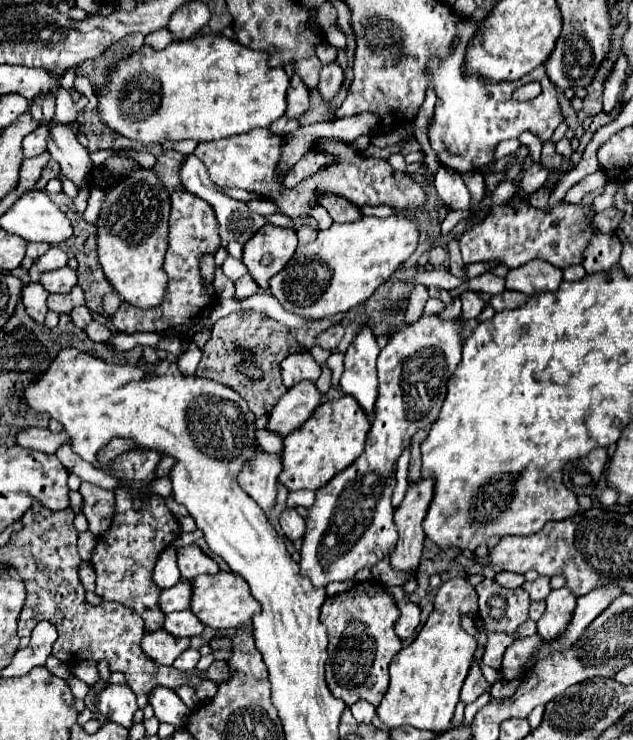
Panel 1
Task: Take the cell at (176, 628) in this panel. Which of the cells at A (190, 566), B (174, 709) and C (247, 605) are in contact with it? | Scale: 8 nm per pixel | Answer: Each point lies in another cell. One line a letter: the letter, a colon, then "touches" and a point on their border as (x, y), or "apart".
A: apart
B: apart
C: touches (197, 617)

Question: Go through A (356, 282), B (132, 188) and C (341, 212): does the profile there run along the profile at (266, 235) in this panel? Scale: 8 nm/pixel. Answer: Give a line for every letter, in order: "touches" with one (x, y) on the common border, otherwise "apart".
A: touches (282, 268)
B: apart
C: apart

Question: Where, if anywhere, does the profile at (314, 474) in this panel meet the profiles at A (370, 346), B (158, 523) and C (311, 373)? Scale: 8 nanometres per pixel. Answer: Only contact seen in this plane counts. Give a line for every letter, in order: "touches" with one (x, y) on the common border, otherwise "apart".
A: touches (358, 403)
B: apart
C: apart

